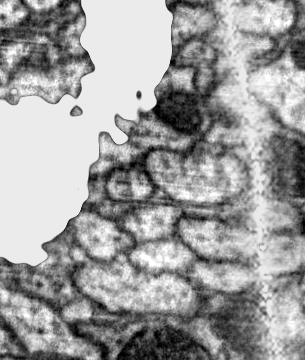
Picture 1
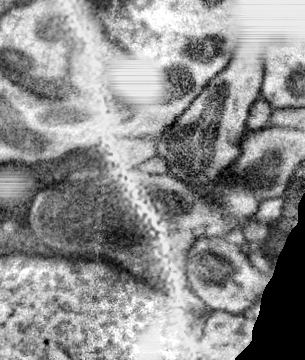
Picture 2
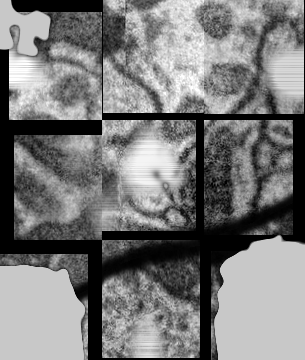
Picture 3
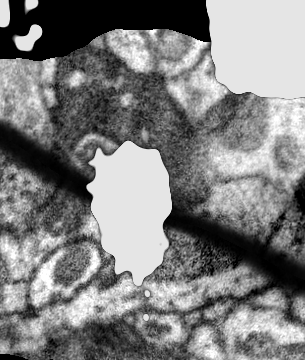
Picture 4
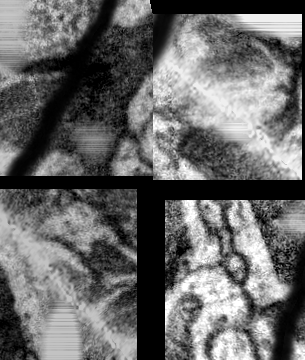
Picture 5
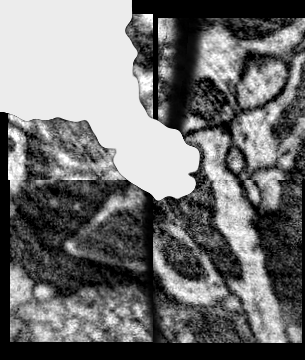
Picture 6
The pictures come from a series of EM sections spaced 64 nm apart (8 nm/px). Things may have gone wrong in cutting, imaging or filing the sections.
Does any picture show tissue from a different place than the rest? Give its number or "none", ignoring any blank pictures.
1

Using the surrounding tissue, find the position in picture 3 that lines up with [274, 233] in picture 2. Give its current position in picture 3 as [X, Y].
[288, 227]

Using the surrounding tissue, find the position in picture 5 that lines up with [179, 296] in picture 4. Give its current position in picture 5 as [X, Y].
[245, 231]

